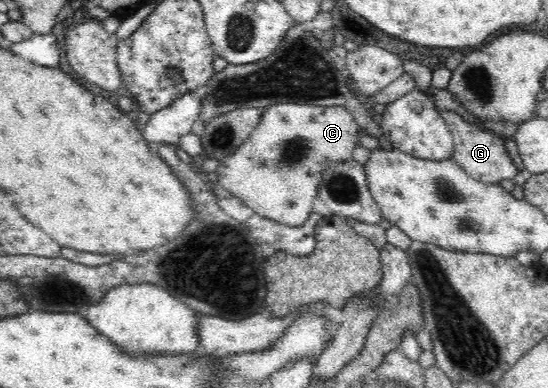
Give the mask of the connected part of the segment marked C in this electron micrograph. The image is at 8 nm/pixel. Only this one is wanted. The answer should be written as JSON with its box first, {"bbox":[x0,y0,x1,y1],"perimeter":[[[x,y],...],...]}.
{"bbox":[212,103,361,227],"perimeter":[[[279,103],[263,109],[259,125],[251,132],[234,154],[227,156],[216,168],[212,184],[223,187],[231,196],[238,197],[257,215],[272,219],[291,227],[303,225],[313,212],[318,197],[318,185],[324,169],[331,162],[342,162],[352,158],[353,148],[361,146],[360,131],[355,118],[346,107],[335,105],[321,107],[302,103]]]}

